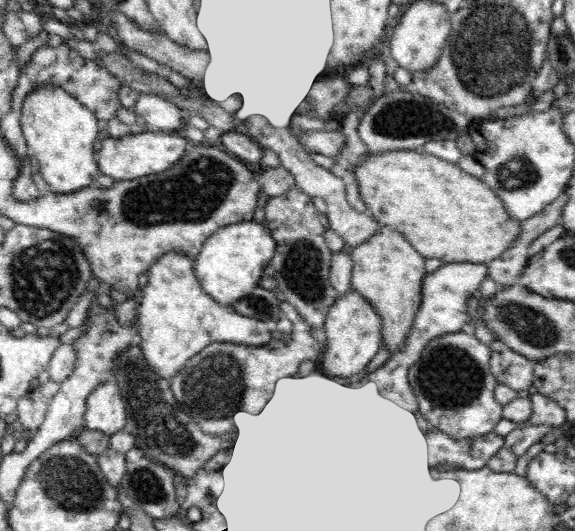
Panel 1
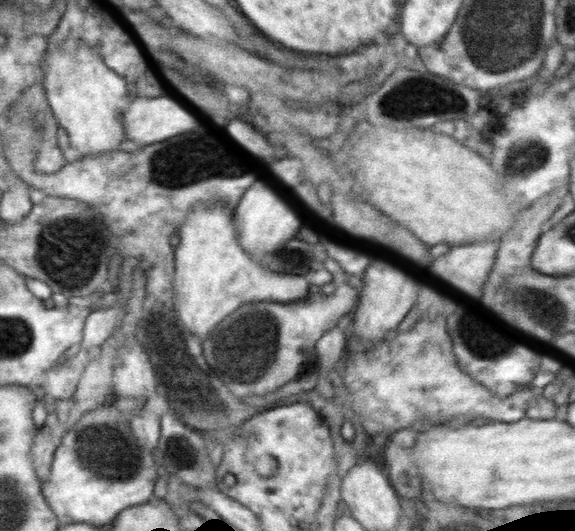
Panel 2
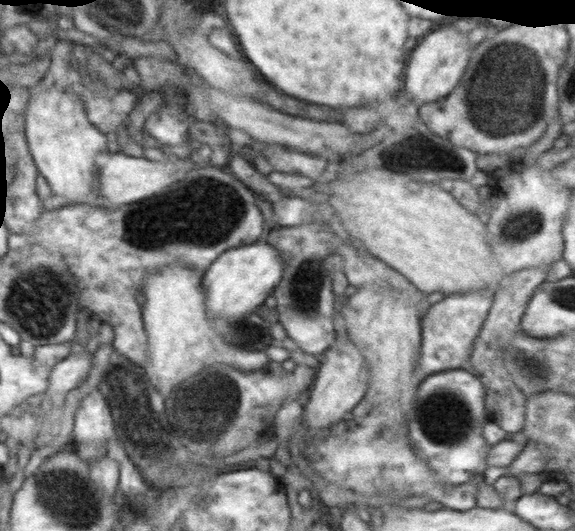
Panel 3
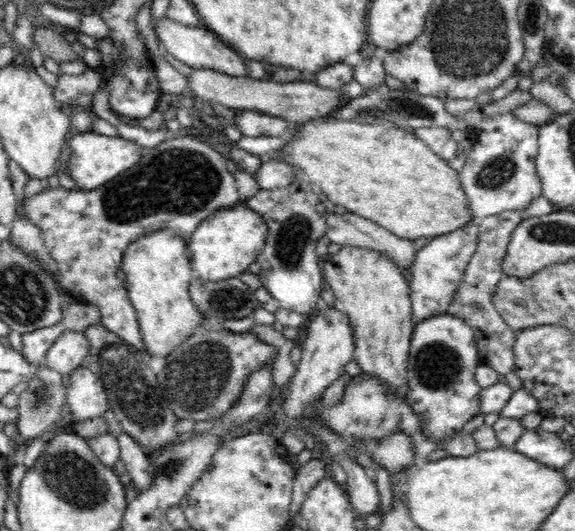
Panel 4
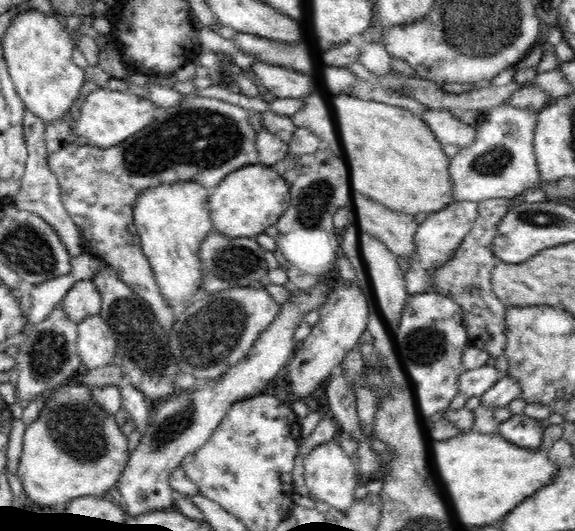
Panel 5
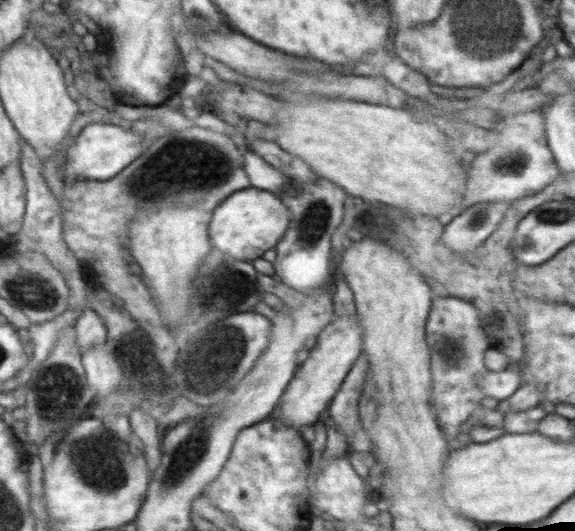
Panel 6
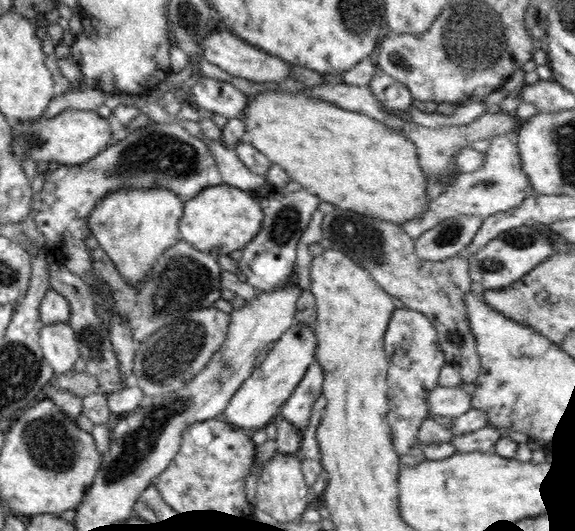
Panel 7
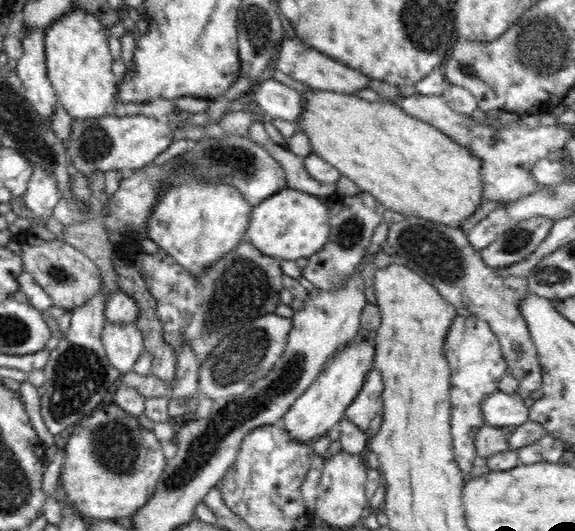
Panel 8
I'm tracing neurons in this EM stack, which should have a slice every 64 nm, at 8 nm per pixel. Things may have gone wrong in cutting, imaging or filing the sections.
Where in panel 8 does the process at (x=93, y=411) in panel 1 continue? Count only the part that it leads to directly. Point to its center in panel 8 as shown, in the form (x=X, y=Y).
(x=124, y=343)

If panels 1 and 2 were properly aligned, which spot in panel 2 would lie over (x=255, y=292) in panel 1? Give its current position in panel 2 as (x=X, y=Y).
(x=293, y=245)

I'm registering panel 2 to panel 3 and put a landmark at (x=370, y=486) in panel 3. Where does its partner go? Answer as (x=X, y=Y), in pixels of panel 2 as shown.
(x=414, y=410)

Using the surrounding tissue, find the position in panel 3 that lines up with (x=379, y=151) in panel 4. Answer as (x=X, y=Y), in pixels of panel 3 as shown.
(x=406, y=200)

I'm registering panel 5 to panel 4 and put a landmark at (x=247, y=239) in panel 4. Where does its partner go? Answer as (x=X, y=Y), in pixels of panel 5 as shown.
(x=265, y=201)

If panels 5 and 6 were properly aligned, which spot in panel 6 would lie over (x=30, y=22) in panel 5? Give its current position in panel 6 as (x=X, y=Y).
(x=23, y=58)

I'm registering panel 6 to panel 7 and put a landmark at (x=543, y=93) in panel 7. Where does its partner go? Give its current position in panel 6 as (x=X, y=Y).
(x=561, y=68)

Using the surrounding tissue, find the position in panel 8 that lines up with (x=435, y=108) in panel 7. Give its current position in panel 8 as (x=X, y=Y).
(x=501, y=118)

